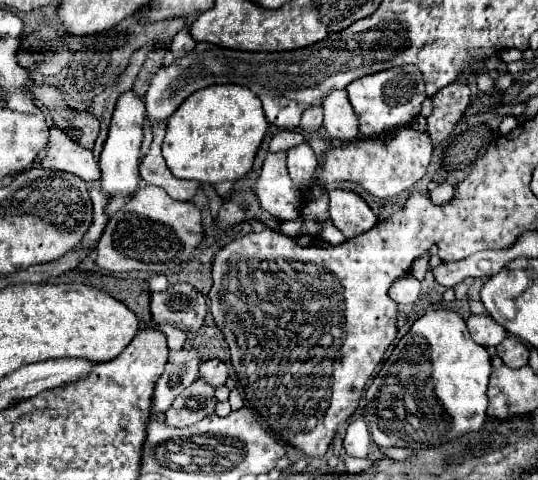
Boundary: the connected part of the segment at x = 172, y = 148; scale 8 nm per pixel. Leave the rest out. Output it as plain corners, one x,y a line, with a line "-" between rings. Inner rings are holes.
235,84
203,88
191,94
167,120
167,134
163,140
163,158
169,170
181,180
195,180
195,182
207,182
207,184
217,184
225,180
235,182
251,170
255,152
265,132
267,132
267,118
263,116
259,98
249,88
235,86

